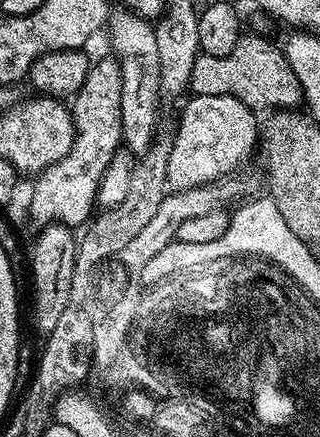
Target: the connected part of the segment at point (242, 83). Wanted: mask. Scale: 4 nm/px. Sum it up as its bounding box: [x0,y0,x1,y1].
[189,33,303,113]

